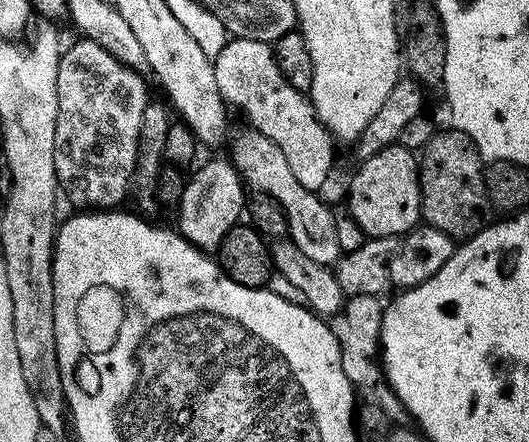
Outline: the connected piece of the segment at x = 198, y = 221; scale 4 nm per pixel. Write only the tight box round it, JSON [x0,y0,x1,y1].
[177,164,245,252]

